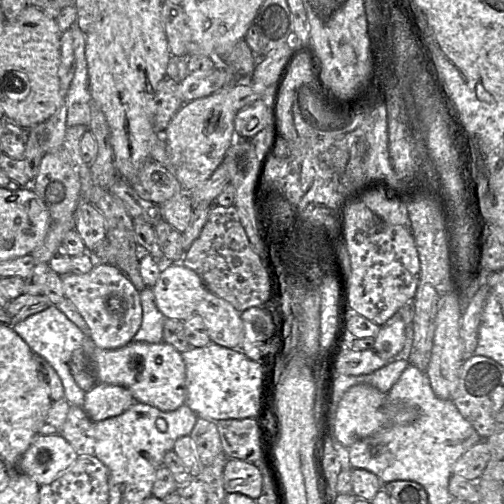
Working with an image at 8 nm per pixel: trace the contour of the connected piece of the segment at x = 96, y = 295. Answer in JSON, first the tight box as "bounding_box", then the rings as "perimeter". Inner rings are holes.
{"bounding_box":[61,263,142,349],"perimeter":[[[96,263],[93,269],[85,274],[68,273],[61,276],[65,298],[77,308],[89,327],[89,337],[96,347],[116,349],[129,344],[142,323],[142,305],[139,291],[118,267],[108,263]]]}

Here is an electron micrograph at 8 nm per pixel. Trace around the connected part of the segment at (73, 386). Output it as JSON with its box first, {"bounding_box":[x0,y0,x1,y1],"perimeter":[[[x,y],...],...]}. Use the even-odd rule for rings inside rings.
{"bounding_box":[13,305,86,406],"perimeter":[[[50,305],[43,311],[33,314],[15,324],[13,330],[27,343],[31,351],[44,358],[57,372],[61,379],[65,399],[70,405],[83,406],[86,392],[75,382],[69,368],[72,353],[84,347],[86,335],[56,305]]]}

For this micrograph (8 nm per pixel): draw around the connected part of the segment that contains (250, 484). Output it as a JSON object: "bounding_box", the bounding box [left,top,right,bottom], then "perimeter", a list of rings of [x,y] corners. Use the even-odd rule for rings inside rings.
{"bounding_box":[223,458,263,500],"perimeter":[[[229,458],[223,471],[223,484],[227,493],[241,493],[256,500],[262,493],[263,477],[255,464]]]}

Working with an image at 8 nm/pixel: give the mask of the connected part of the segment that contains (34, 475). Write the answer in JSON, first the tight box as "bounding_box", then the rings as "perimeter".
{"bounding_box":[18,434,78,485],"perimeter":[[[60,434],[37,435],[18,461],[19,469],[38,485],[52,482],[69,468],[78,454]]]}

